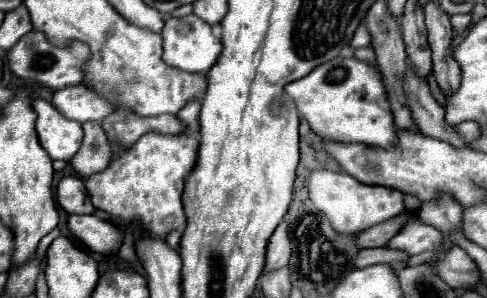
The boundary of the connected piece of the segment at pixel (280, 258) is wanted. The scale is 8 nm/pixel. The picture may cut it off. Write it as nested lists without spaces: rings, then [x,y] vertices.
[[[280,223],[274,231],[274,235],[270,237],[268,249],[266,249],[266,269],[274,269],[274,267],[284,267],[288,265],[292,247],[290,247],[290,239],[288,239],[288,223]]]

